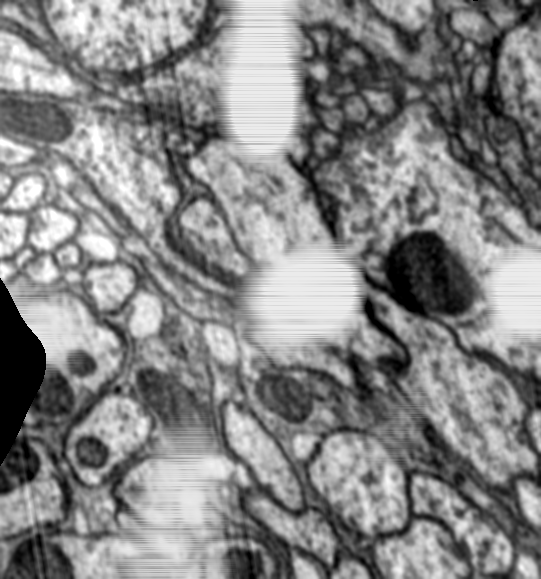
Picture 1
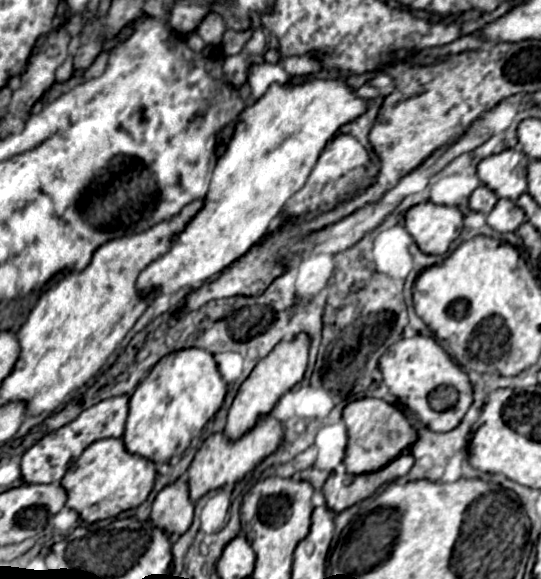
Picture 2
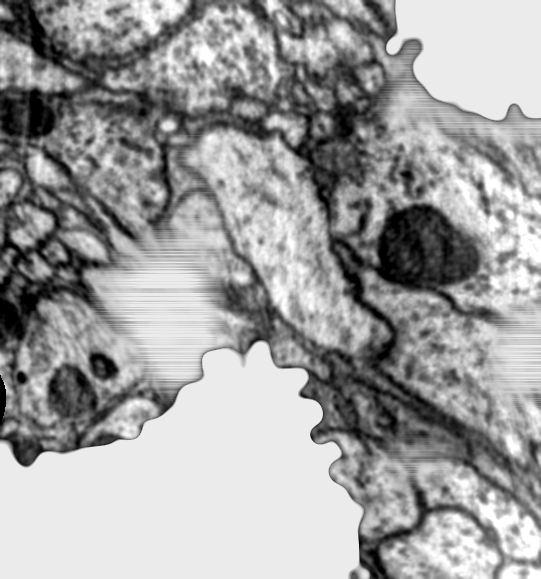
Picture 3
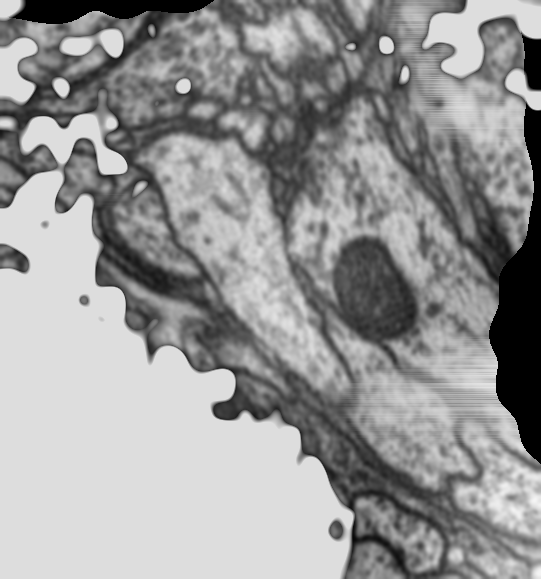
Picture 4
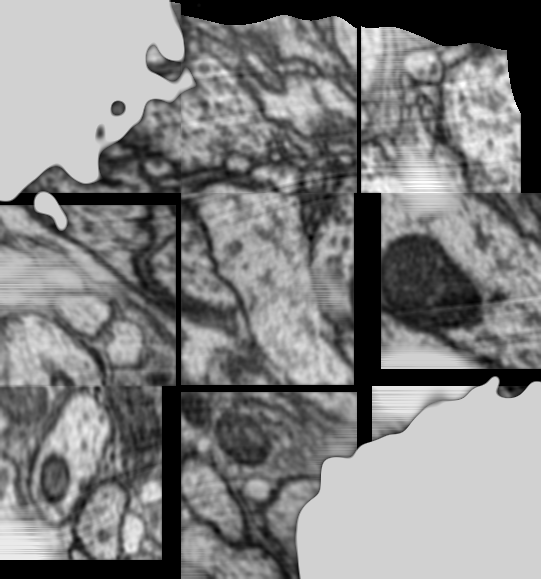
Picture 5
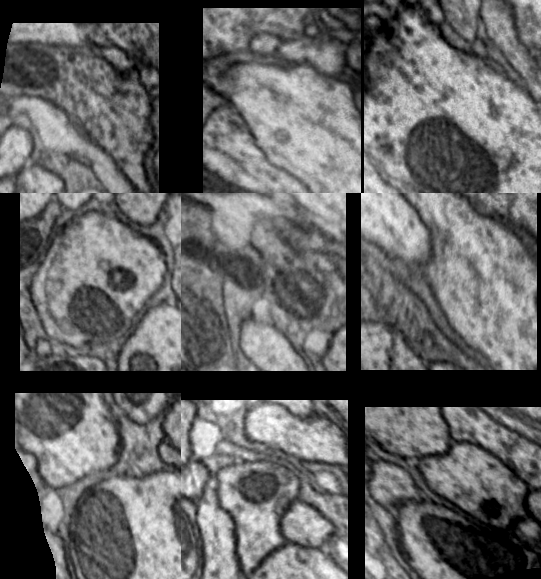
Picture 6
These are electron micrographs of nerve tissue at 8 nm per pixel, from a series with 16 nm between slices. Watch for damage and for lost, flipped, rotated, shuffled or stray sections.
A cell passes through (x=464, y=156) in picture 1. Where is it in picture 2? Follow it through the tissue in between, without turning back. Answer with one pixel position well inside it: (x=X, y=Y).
(x=99, y=66)

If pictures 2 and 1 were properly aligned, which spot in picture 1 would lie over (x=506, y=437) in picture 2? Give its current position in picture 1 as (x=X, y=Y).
(x=31, y=488)

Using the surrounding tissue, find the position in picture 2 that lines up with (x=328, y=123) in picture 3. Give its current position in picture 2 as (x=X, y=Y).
(x=227, y=68)

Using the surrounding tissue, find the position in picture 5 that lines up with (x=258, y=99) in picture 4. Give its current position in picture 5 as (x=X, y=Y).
(x=286, y=156)

